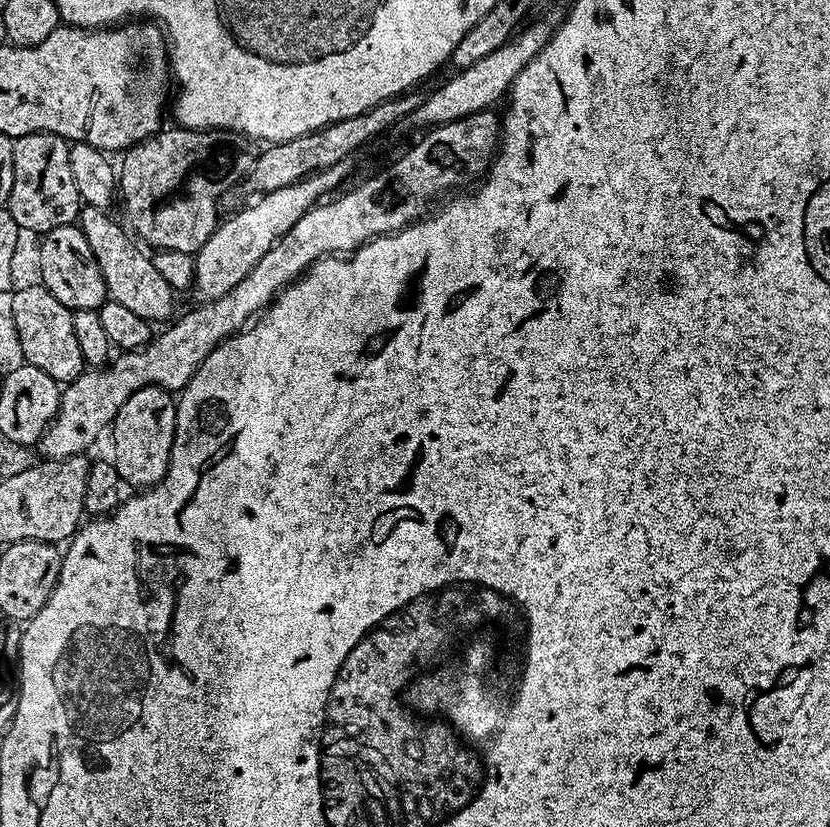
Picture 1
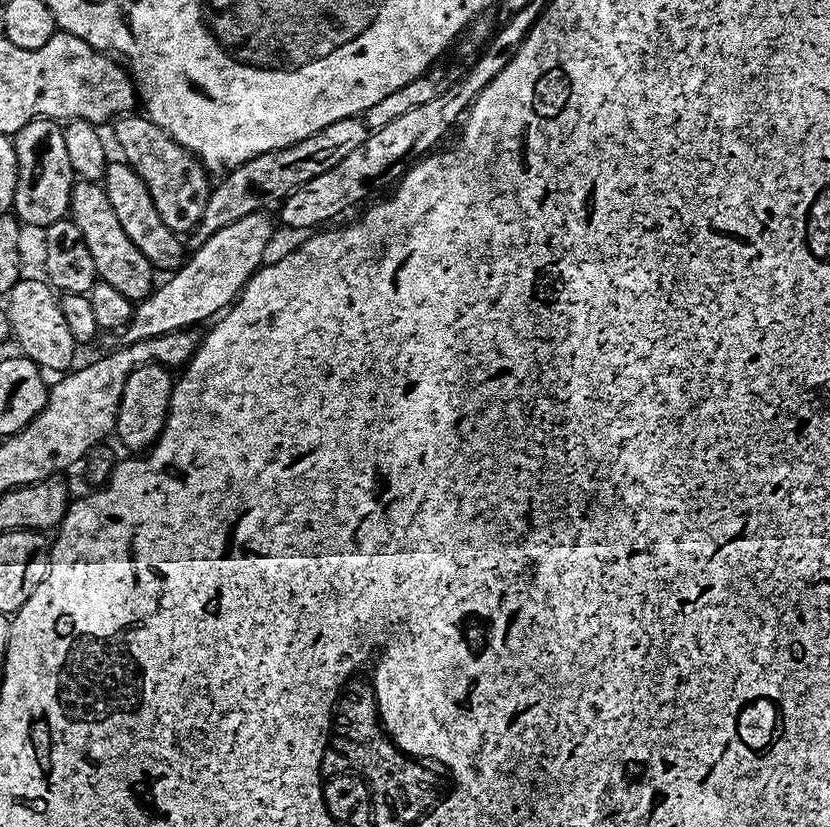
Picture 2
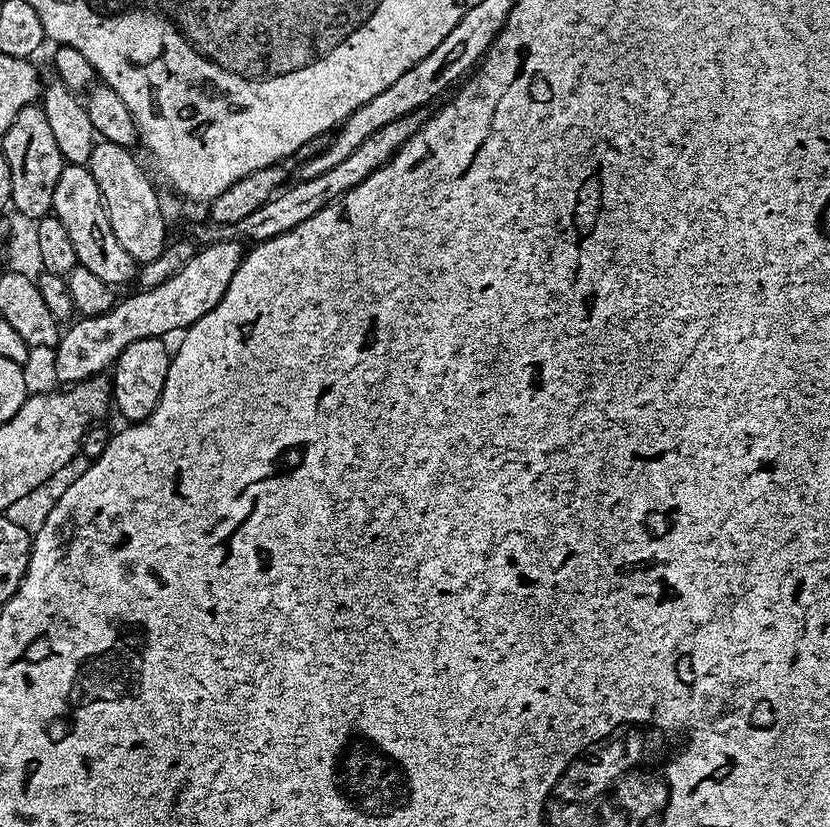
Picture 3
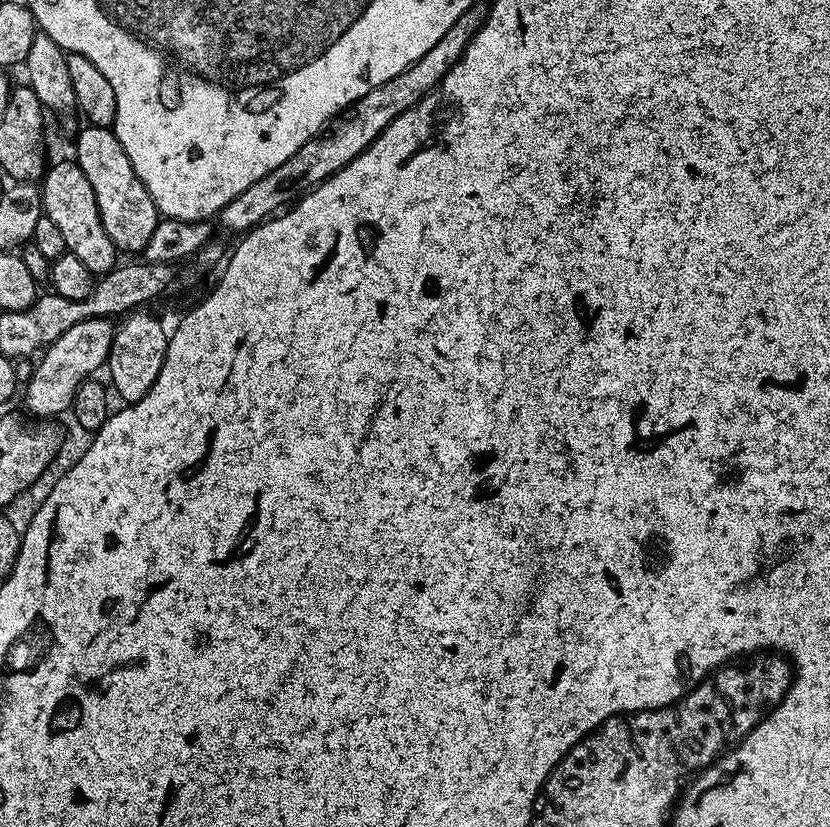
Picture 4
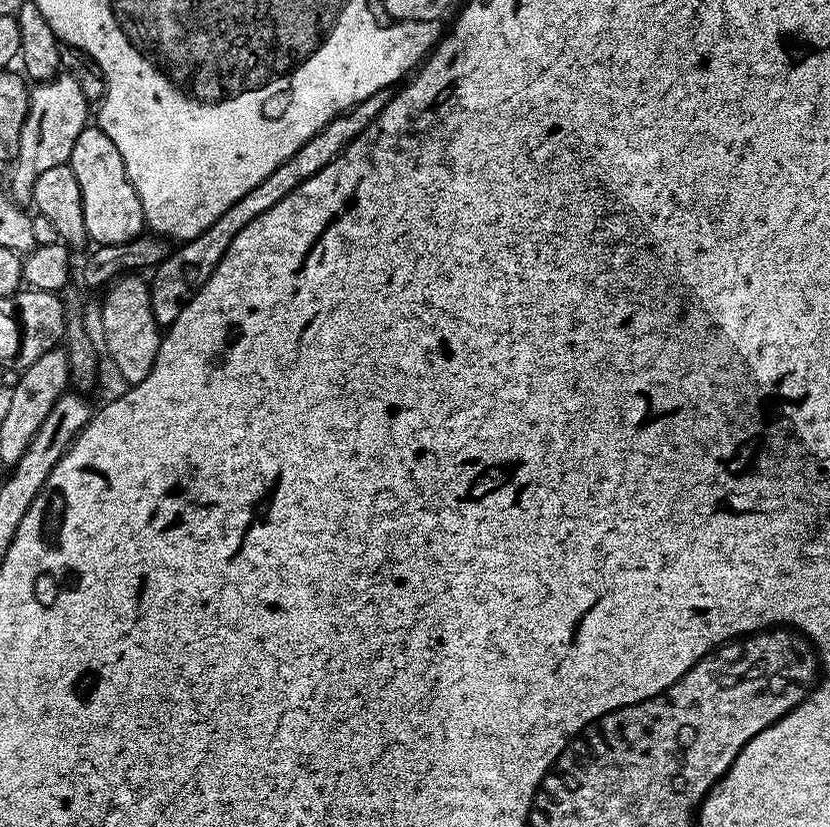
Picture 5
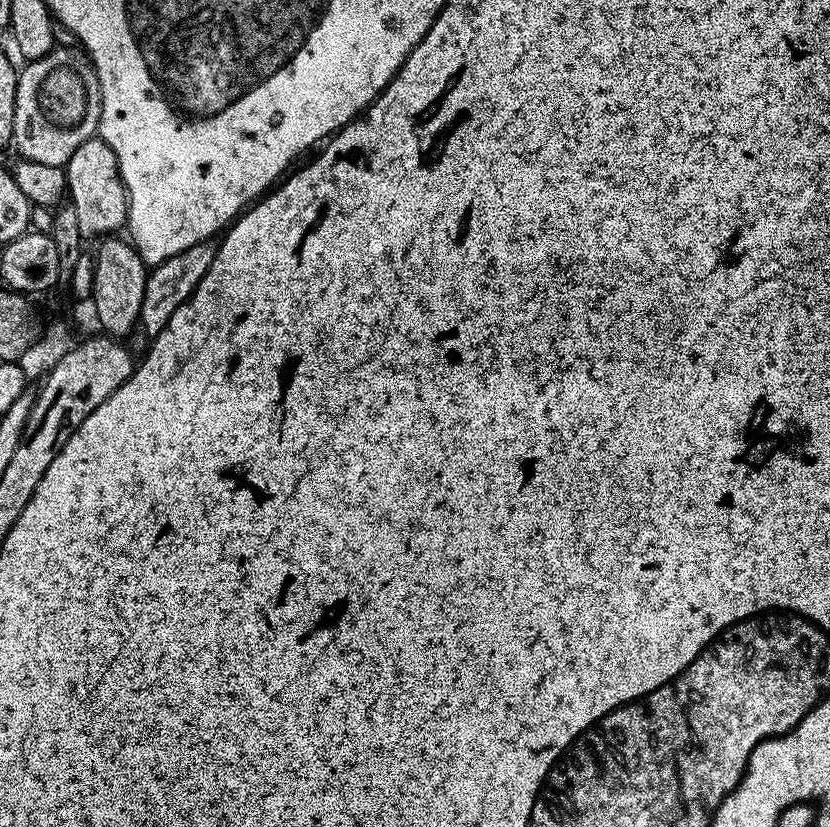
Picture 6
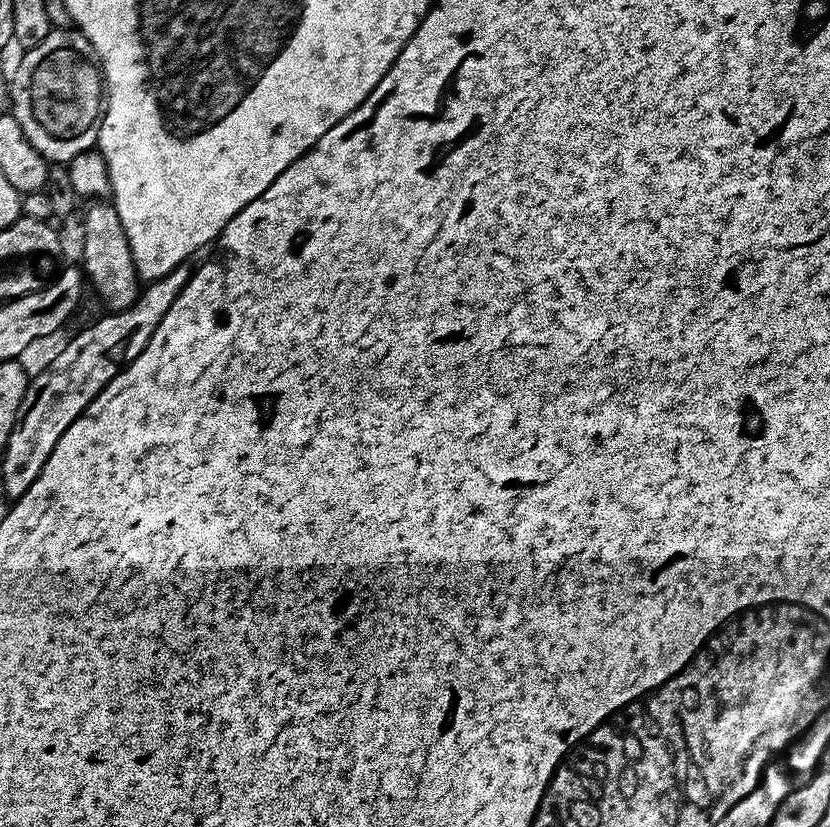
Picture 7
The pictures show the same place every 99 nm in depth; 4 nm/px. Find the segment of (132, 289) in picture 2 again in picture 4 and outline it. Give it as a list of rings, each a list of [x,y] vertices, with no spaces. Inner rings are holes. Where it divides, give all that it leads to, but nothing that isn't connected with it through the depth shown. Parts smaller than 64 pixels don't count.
[[[75,159],[60,160],[49,167],[42,177],[42,212],[58,226],[66,242],[66,251],[74,254],[86,270],[94,274],[103,274],[117,267],[118,249],[106,234],[102,218],[98,214],[98,198],[94,198],[94,189],[86,179],[86,174],[76,165]]]

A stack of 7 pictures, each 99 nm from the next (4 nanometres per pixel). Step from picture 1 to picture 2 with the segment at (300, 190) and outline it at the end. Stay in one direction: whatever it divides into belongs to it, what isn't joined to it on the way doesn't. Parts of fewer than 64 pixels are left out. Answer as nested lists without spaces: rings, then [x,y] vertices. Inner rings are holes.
[[[263,211],[246,214],[230,226],[222,226],[200,248],[195,249],[164,285],[157,287],[132,309],[132,321],[123,329],[125,341],[155,338],[167,332],[183,332],[191,324],[211,321],[239,296],[244,284],[265,263],[264,251],[272,240],[272,220]]]

